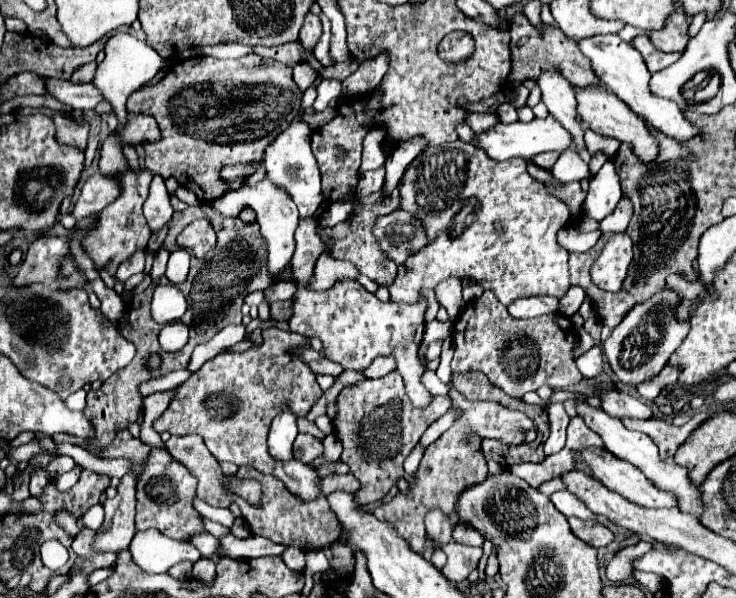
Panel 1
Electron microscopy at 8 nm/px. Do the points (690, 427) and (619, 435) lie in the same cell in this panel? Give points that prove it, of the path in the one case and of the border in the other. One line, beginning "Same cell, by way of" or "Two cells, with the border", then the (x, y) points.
Two cells, with the border (623, 420), (624, 425), (628, 429), (639, 431), (650, 437), (656, 444), (659, 456), (663, 460), (672, 459)

